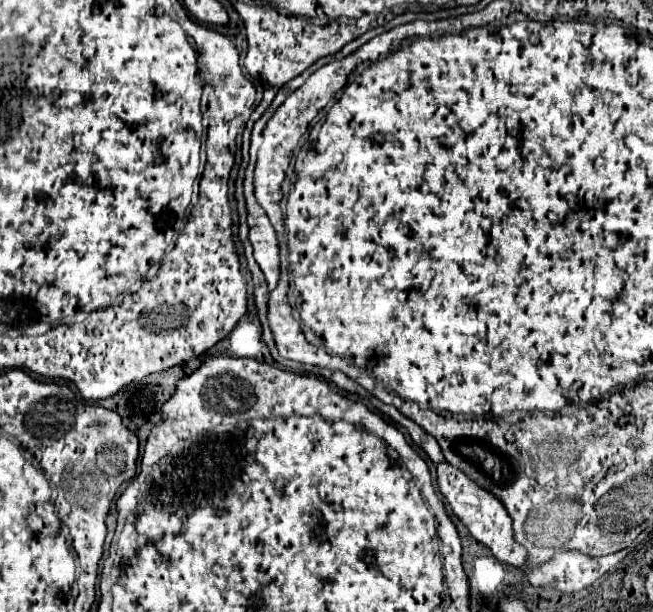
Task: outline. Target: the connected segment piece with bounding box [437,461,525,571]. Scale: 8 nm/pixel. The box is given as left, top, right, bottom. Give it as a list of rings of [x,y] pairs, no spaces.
[[[447,461],[437,465],[437,475],[439,475],[439,489],[441,489],[441,493],[447,497],[447,501],[451,503],[451,509],[465,523],[469,533],[477,541],[485,543],[499,561],[505,561],[505,563],[515,565],[521,571],[525,571],[525,547],[515,541],[511,517],[509,517],[505,505],[501,503],[501,499],[495,497],[491,491],[483,489],[481,485],[477,485],[461,469],[449,465]]]

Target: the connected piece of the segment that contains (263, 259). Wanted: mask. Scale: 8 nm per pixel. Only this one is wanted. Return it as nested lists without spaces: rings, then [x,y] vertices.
[[[247,167],[245,173],[245,199],[247,199],[247,223],[249,223],[249,241],[255,249],[255,259],[261,267],[261,271],[267,277],[267,285],[269,291],[273,291],[277,287],[279,281],[279,241],[275,235],[275,229],[267,217],[267,213],[259,207],[257,199],[255,199],[255,187],[253,187],[253,171],[251,167]]]

